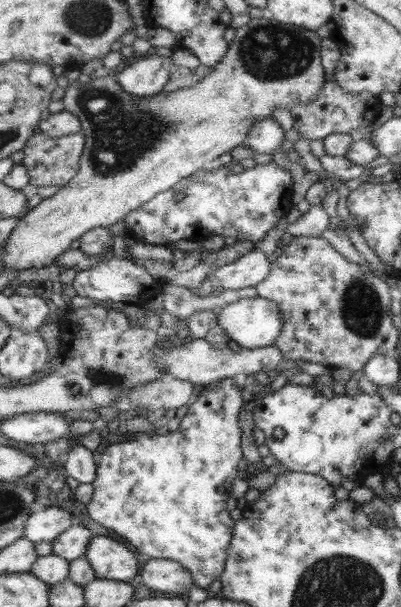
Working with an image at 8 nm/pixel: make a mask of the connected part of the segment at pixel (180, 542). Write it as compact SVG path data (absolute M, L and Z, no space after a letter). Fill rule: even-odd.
M229 378L203 386L203 392L189 406L187 414L181 419L179 427L173 432L159 435L151 435L148 432L135 432L131 436L131 439L126 439L125 442L119 442L119 444L109 444L109 448L99 450L98 473L93 482L93 500L85 504L87 512L93 519L105 525L105 527L115 532L115 534L124 537L140 554L151 556L151 559L160 558L181 562L184 568L193 574L196 586L205 590L208 590L209 586L215 582L215 578L220 578L223 572L226 572L226 562L227 558L229 558L231 542L234 539L237 513L227 510L227 500L231 496L233 480L239 476L239 464L243 461L242 432L241 428L239 428L239 414L241 414L241 408L243 409L245 402L241 398L240 381L241 379Z

